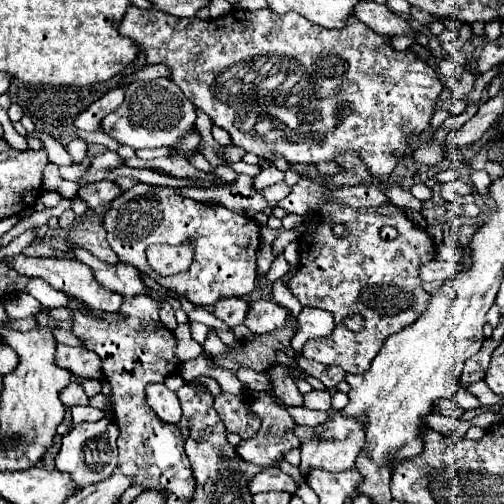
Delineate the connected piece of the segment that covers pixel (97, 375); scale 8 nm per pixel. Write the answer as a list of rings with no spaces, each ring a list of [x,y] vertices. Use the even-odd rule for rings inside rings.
[[[61,344],[61,348],[57,350],[57,364],[61,364],[63,368],[69,368],[81,378],[103,380],[101,358],[93,356],[93,352],[87,348],[81,348],[81,346],[73,348],[73,346]]]

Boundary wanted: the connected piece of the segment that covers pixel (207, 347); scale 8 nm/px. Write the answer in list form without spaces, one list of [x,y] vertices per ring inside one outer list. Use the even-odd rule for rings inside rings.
[[[209,328],[207,339],[202,344],[203,350],[212,356],[217,356],[227,352],[228,346],[217,336],[214,328]]]

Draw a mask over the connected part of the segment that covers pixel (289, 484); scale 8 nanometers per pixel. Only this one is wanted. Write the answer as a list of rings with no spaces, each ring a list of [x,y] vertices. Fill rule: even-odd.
[[[267,468],[267,472],[257,474],[251,482],[249,482],[249,490],[253,494],[257,492],[267,492],[267,490],[283,490],[289,494],[295,494],[297,484],[293,482],[293,478],[289,478],[285,472],[281,472],[279,468]]]

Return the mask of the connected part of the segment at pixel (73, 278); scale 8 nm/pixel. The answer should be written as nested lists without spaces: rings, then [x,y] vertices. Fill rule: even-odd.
[[[15,254],[5,258],[5,264],[11,264],[15,268],[15,272],[19,272],[21,276],[39,276],[45,282],[49,282],[55,290],[65,292],[69,296],[75,296],[77,300],[85,300],[87,306],[91,308],[99,308],[99,310],[109,310],[115,312],[121,308],[123,296],[117,296],[115,292],[109,292],[107,288],[101,288],[95,280],[93,280],[93,272],[89,266],[81,264],[79,260],[61,260],[61,258],[31,258],[25,254]]]

